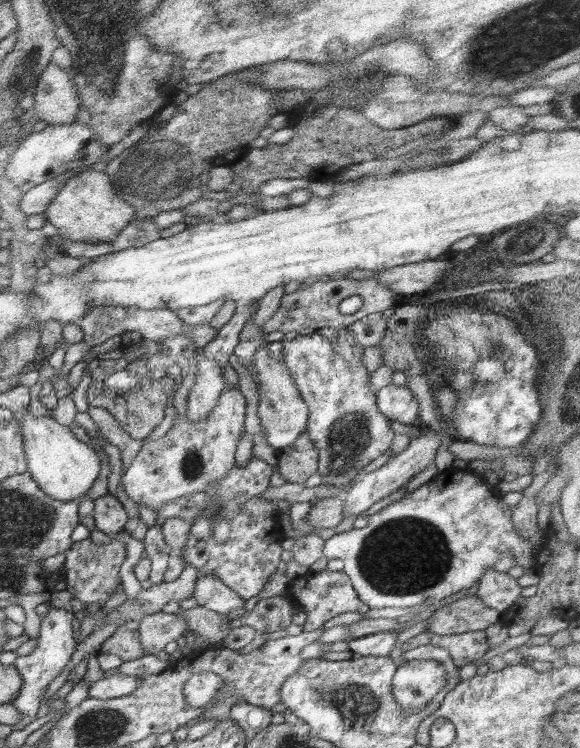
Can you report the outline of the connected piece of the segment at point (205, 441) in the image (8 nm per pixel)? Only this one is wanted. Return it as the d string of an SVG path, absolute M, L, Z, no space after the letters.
M224 388L204 423L191 422L185 414L173 420L173 427L157 440L147 440L122 476L122 490L134 502L158 510L184 496L206 491L236 466L238 440L244 430L246 399L239 388Z

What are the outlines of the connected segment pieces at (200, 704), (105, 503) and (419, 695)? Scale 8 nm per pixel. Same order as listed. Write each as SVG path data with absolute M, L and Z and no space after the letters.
M214 672L191 674L183 685L185 702L194 709L206 707L224 690L224 680Z
M106 494L93 500L93 502L93 517L98 530L109 536L124 531L124 524L128 522L128 515L118 497Z
M414 659L398 666L393 677L393 696L395 702L410 714L425 708L445 685L443 663Z

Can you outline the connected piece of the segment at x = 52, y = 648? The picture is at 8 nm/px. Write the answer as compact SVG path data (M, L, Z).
M50 606L48 612L42 616L36 648L29 655L17 656L14 668L20 673L22 685L12 705L22 713L23 717L14 726L14 730L24 729L36 719L40 703L44 702L45 691L49 684L64 671L72 654L76 652L77 642L74 639L74 626L72 626L74 617L74 613L66 611L64 608Z

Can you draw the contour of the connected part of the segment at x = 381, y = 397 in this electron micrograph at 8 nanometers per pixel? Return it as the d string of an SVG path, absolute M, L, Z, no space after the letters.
M390 383L375 390L378 410L390 421L414 424L419 413L416 396L407 386Z

